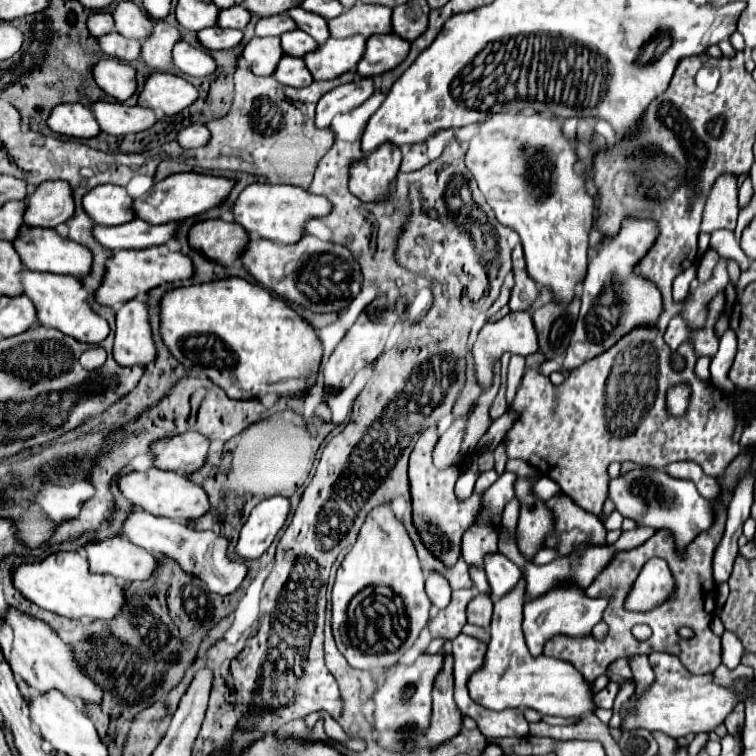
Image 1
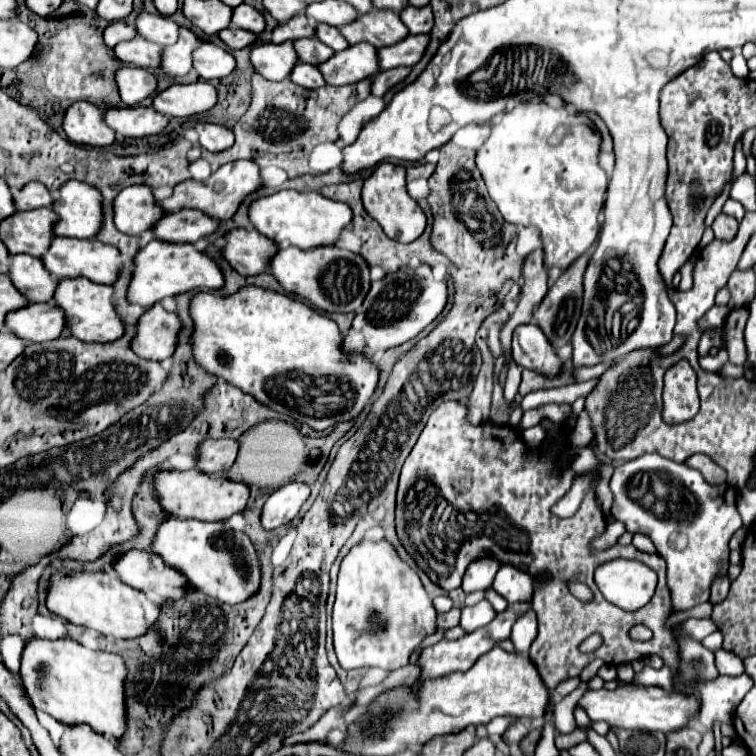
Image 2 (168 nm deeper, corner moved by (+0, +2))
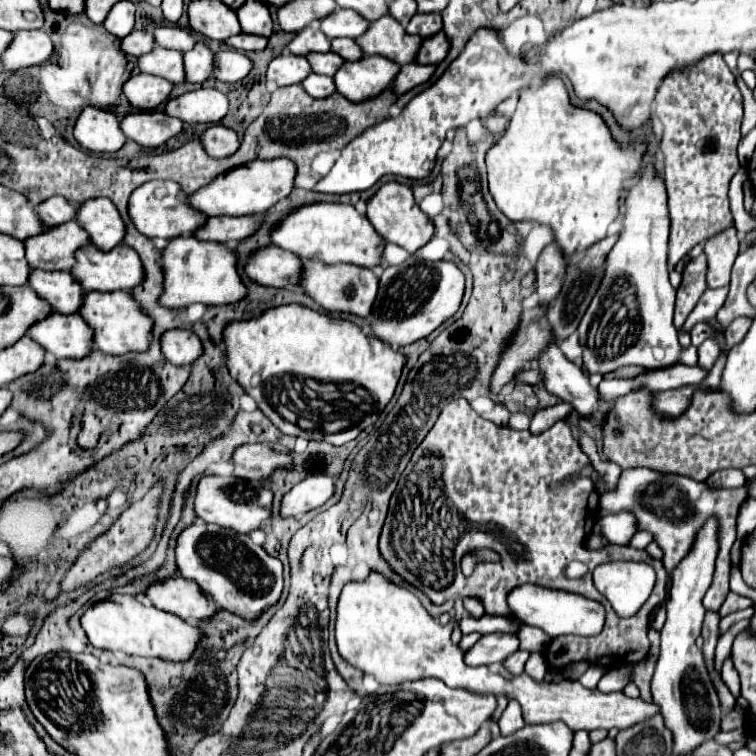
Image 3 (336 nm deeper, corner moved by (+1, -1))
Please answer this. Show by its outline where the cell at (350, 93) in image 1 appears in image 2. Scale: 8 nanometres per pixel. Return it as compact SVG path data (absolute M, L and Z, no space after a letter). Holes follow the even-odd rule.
M397 67L397 69L389 69L389 71L379 71L373 77L373 95L383 97L393 85L401 83L407 75L411 73L411 67Z

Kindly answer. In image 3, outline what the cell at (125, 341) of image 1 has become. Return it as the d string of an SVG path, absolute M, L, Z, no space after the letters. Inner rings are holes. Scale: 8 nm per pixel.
M174 328L174 330L166 330L160 336L160 350L164 352L164 358L168 362L172 362L174 366L182 366L196 360L200 356L202 346L200 346L200 338L192 330Z

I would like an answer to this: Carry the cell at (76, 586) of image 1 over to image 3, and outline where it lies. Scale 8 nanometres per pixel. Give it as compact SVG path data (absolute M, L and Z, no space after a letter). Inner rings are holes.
M124 596L124 602L100 600L86 608L80 618L80 626L84 628L90 644L96 648L122 650L126 654L136 656L158 656L164 660L184 660L192 654L200 638L200 628L186 624L176 614L168 614L156 606L144 606L134 596Z

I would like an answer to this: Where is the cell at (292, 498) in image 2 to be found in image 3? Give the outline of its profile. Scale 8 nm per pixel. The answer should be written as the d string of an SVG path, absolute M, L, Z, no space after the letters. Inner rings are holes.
M308 476L306 480L298 482L290 492L282 496L280 516L300 518L308 510L322 506L334 492L334 478L330 476Z

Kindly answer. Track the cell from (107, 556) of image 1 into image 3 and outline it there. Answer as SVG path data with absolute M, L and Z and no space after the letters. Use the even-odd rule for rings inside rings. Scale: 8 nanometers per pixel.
M178 574L152 582L144 594L154 606L178 614L186 622L198 622L218 610L212 598L208 598L208 594L204 594L196 582L186 580Z

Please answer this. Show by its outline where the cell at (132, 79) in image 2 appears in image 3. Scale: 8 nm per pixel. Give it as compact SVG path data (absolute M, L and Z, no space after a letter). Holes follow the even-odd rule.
M136 74L130 76L124 84L124 94L128 102L138 110L154 110L164 100L168 100L168 94L172 90L172 82L154 76L154 74Z

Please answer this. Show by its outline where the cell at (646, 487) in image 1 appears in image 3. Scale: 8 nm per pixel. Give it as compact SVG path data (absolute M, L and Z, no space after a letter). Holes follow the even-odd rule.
M628 468L620 474L618 484L600 496L600 516L630 512L636 516L636 528L646 530L654 536L654 542L664 552L664 568L672 572L678 562L692 550L698 532L704 528L706 520L718 520L718 558L714 580L704 594L702 604L708 610L718 610L728 594L728 572L730 572L730 548L736 540L736 516L740 504L746 500L748 490L742 488L712 488L708 482L696 482L694 478L682 474L662 474L650 468Z

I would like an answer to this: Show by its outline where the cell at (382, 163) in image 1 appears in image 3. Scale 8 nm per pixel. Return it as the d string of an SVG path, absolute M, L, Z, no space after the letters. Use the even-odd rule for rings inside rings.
M386 182L378 188L378 192L366 202L368 206L368 220L372 222L374 230L378 230L380 236L386 238L386 242L394 242L398 246L402 246L404 250L408 250L410 254L414 254L418 248L422 248L434 234L434 226L432 220L416 206L414 196L410 186L402 184L402 182Z

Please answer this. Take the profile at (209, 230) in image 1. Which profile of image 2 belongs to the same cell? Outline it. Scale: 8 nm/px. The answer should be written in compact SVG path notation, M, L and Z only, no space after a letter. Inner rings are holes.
M233 229L225 239L227 249L223 249L223 257L239 275L269 271L269 259L277 253L277 245L271 239L247 229Z

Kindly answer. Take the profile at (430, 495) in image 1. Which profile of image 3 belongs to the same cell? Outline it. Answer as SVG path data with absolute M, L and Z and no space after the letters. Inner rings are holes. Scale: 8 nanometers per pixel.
M456 398L456 400L452 400L450 404L444 406L444 410L440 412L440 416L438 416L438 420L436 420L436 424L432 426L432 430L426 434L426 438L422 440L422 444L420 444L420 446L416 448L416 452L412 454L412 458L410 458L410 462L408 462L408 466L406 466L406 470L404 470L400 482L398 482L398 490L404 492L404 494L402 494L404 498L400 498L400 494L396 494L396 502L390 504L390 506L394 506L394 510L390 510L390 512L400 514L400 518L396 518L396 520L386 520L386 524L384 524L384 528L382 528L382 536L380 536L380 552L382 552L382 556L392 564L392 568L394 568L406 582L418 586L434 604L444 604L446 600L464 598L464 596L476 596L476 598L480 598L480 600L484 602L484 608L486 608L488 614L508 616L508 614L510 614L510 608L508 608L508 604L506 604L506 594L508 594L508 590L512 590L512 588L516 588L516 586L520 586L520 584L530 584L530 582L536 584L536 586L552 588L552 590L564 590L564 592L582 594L582 596L586 596L586 598L590 598L590 600L600 602L600 604L606 608L606 630L602 630L604 636L590 636L590 638L574 636L574 644L548 644L546 650L544 650L544 654L546 654L548 664L550 664L554 670L562 670L564 666L568 666L568 664L572 664L572 662L580 662L580 660L586 660L586 662L592 662L592 664L602 664L602 666L612 666L612 668L630 666L630 664L636 664L636 662L642 662L642 660L646 660L646 656L648 656L648 652L650 652L650 640L648 640L650 616L652 616L654 608L660 606L660 604L666 600L666 592L668 592L668 572L664 570L664 566L662 566L660 560L652 560L652 558L650 558L646 552L642 552L642 550L634 550L634 548L612 548L612 554L608 552L606 560L596 560L596 554L594 554L594 552L588 552L588 550L584 548L584 542L586 542L586 538L590 536L592 526L594 526L594 516L598 514L598 494L596 494L596 490L594 490L592 480L590 480L588 476L580 476L580 478L576 478L574 482L568 482L568 484L562 484L562 486L556 486L556 488L550 488L550 484L552 484L552 482L560 482L560 480L564 480L564 478L570 478L570 476L578 474L584 466L590 466L590 464L592 464L592 462L590 462L590 458L584 454L580 442L572 436L572 430L570 430L562 420L556 422L550 430L532 436L528 430L518 432L518 430L512 430L512 428L496 426L496 424L492 424L490 420L484 420L482 416L478 416L478 414L470 408L470 404L468 404L464 398ZM480 546L498 552L498 554L500 554L500 562L482 562L482 564L478 564L478 566L474 568L474 574L472 574L470 578L466 578L466 576L462 574L462 570L460 570L460 558L462 558L462 554L466 554L468 550L474 550L474 548L480 548ZM572 560L584 562L584 564L588 566L588 574L582 576L582 578L576 578L576 580L564 578L564 576L562 576L562 570L564 570L564 566L566 566L568 562L572 562ZM610 560L644 560L644 562L648 562L648 564L654 566L654 570L656 570L656 574L658 574L658 578L660 578L660 582L656 582L656 588L654 588L654 592L650 594L648 602L646 602L632 618L628 618L628 620L618 618L616 612L612 610L612 606L608 606L608 600L602 598L600 592L592 586L592 570L596 568L596 564L610 562Z

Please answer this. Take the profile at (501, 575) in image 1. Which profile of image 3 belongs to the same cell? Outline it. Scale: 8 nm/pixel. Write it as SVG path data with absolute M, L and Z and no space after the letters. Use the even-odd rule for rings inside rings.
M524 584L508 592L508 606L522 622L536 626L551 638L563 635L596 636L604 626L604 608L602 604L588 600L580 594L548 590L534 584Z

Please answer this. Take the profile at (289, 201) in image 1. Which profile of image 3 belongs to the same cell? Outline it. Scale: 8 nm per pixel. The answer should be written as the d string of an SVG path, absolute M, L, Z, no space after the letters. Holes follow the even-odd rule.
M312 202L294 208L272 228L270 240L288 252L294 252L302 260L310 258L324 264L348 262L364 268L380 264L380 256L386 244L364 214L360 214L352 204L340 202Z

